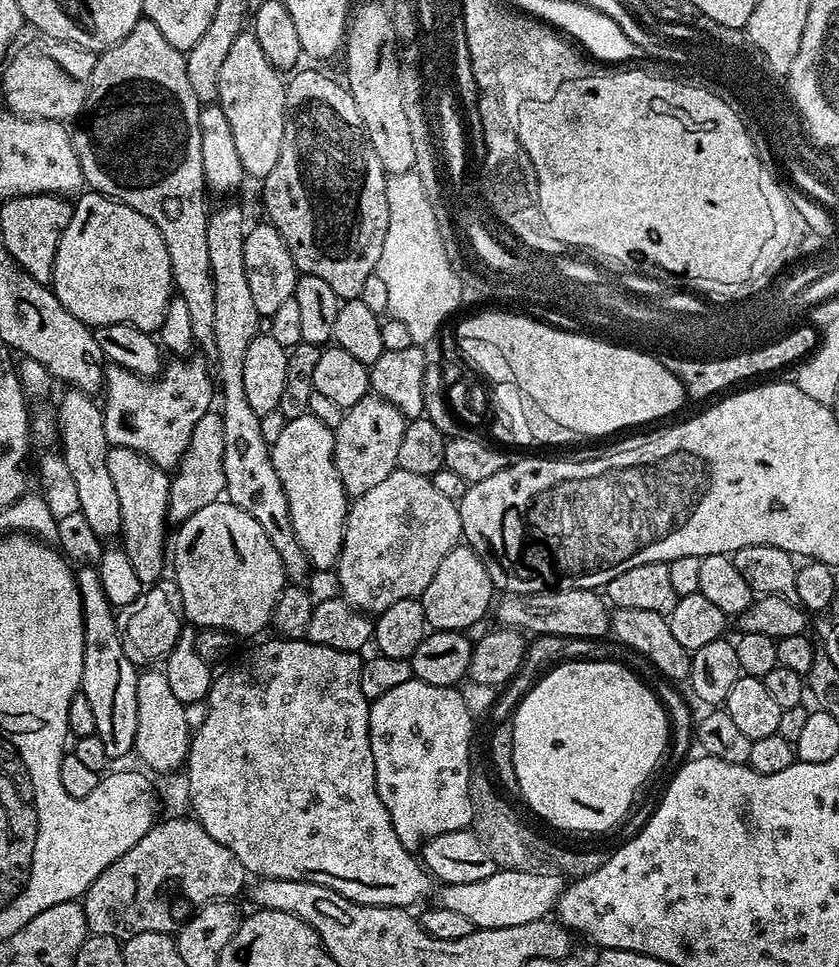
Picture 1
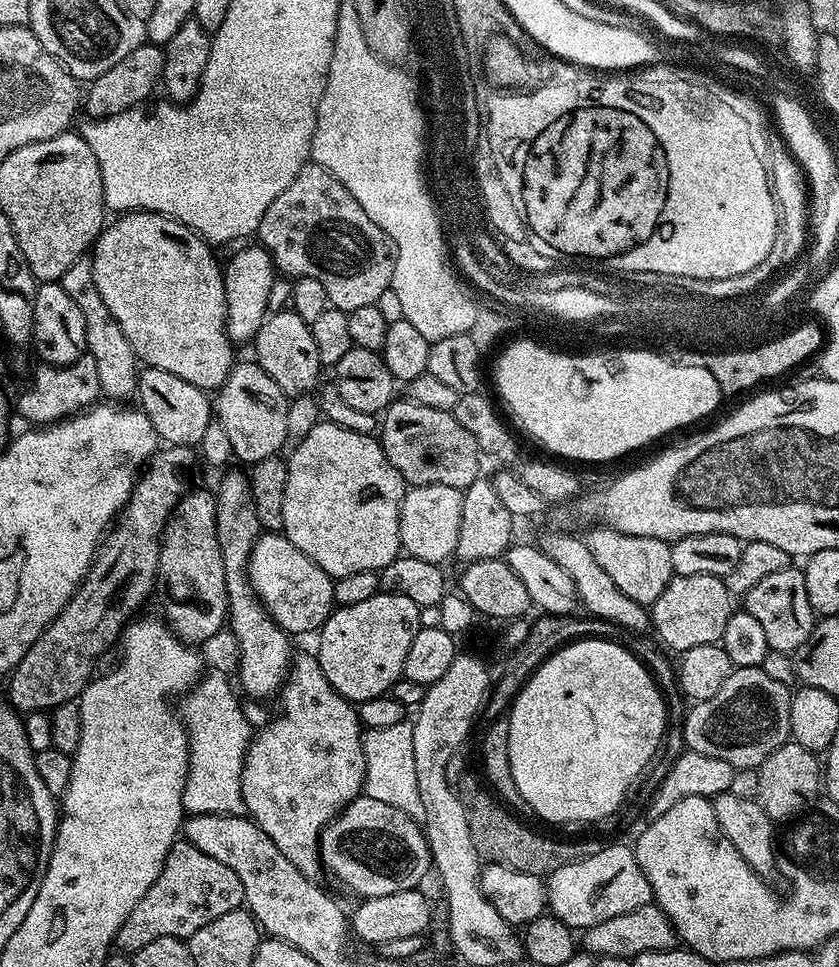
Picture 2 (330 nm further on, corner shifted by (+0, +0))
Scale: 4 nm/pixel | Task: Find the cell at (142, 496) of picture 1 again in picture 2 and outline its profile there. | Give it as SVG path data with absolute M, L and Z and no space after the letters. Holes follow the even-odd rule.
M85 258L74 262L58 283L74 302L78 302L78 310L82 310L82 318L86 318L86 352L94 358L98 365L98 382L101 393L112 402L128 402L136 396L136 384L140 381L141 365L136 359L130 342L126 342L126 334L122 334L122 326L114 322L114 314L106 310L106 302L102 302L102 294L98 294L98 286L94 286L94 270L91 259Z

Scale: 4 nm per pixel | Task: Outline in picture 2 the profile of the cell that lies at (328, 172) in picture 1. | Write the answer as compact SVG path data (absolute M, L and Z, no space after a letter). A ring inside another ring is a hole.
M311 162L304 165L302 171L296 175L294 182L290 182L290 186L286 186L286 190L282 194L278 194L278 198L274 198L274 202L270 202L270 210L266 210L266 214L262 214L262 222L258 229L258 244L272 256L272 263L275 264L275 271L283 274L288 278L315 278L323 288L326 289L328 302L331 307L350 313L358 310L358 306L370 306L376 304L378 298L387 288L392 287L392 275L394 274L394 266L396 265L396 253L392 246L392 240L387 236L380 227L374 222L370 222L370 214L366 214L366 210L362 210L362 206L358 206L358 202L354 198L354 194L350 194L346 190L346 186L342 182L338 182L338 178L334 178L334 174L330 174L322 166Z

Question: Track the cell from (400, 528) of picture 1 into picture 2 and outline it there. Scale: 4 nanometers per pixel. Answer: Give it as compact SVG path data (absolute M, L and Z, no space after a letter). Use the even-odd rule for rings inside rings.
M412 486L405 491L400 507L400 546L407 555L422 558L422 562L443 565L447 556L451 557L458 546L458 530L462 526L461 489L454 486Z

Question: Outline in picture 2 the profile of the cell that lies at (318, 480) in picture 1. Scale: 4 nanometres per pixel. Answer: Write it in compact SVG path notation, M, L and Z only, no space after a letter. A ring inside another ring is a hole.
M321 422L302 438L298 450L287 457L285 502L282 505L282 529L310 562L317 564L330 577L358 574L361 570L379 572L401 555L400 507L404 501L404 479L390 466L379 439L366 432L346 430L337 424Z

